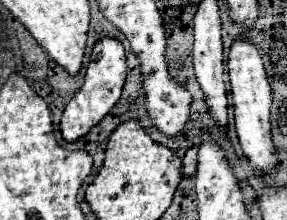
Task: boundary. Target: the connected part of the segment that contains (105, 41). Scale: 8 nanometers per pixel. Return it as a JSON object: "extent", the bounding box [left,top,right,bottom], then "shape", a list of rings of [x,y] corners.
{"extent":[59,38,127,142],"shape":[[[101,38],[99,42],[95,42],[83,86],[75,92],[75,96],[67,102],[67,106],[63,110],[59,128],[67,142],[73,142],[73,140],[85,136],[115,106],[115,102],[121,96],[121,88],[125,84],[125,72],[127,72],[127,68],[125,68],[123,44],[117,38]]]}

